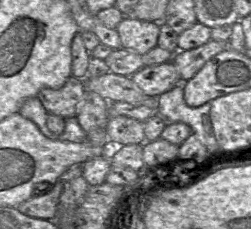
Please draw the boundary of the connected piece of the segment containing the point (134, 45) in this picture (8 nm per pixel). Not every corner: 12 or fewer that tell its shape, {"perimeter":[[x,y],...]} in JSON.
{"perimeter":[[125,16],[121,48],[143,55],[158,42],[160,24]]}

